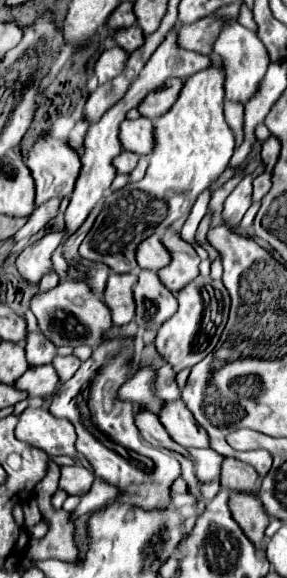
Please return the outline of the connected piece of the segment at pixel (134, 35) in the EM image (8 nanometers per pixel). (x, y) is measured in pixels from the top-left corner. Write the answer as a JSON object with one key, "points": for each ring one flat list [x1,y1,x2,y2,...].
{"points":[[136,25,136,27,128,27,128,29,116,31,116,33,114,33,114,39,118,41,120,47,124,47,128,53,132,53,134,49,142,47,144,33,142,33,142,29]]}

